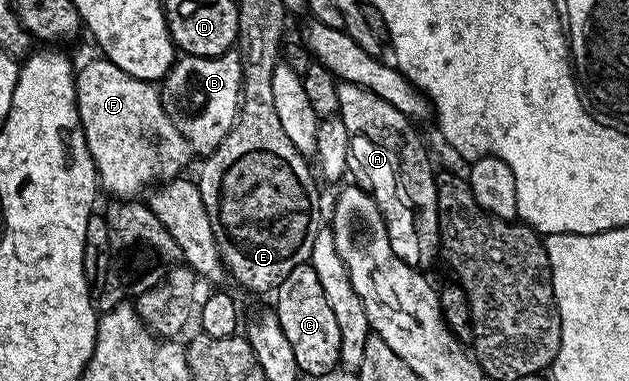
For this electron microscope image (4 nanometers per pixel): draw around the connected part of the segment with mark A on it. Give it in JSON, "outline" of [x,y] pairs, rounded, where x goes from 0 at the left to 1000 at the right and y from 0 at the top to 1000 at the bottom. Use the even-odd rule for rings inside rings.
{"outline":[[[536,213],[537,307],[550,325],[553,378],[556,386],[556,457],[564,486],[583,499],[610,570],[610,585],[620,619],[620,651],[626,651],[626,672],[647,698],[676,703],[687,698],[701,675],[700,570],[696,567],[696,457],[687,449],[687,425],[680,417],[680,394],[671,365],[661,354],[657,323],[626,273],[595,252],[582,231],[569,220]]]}

